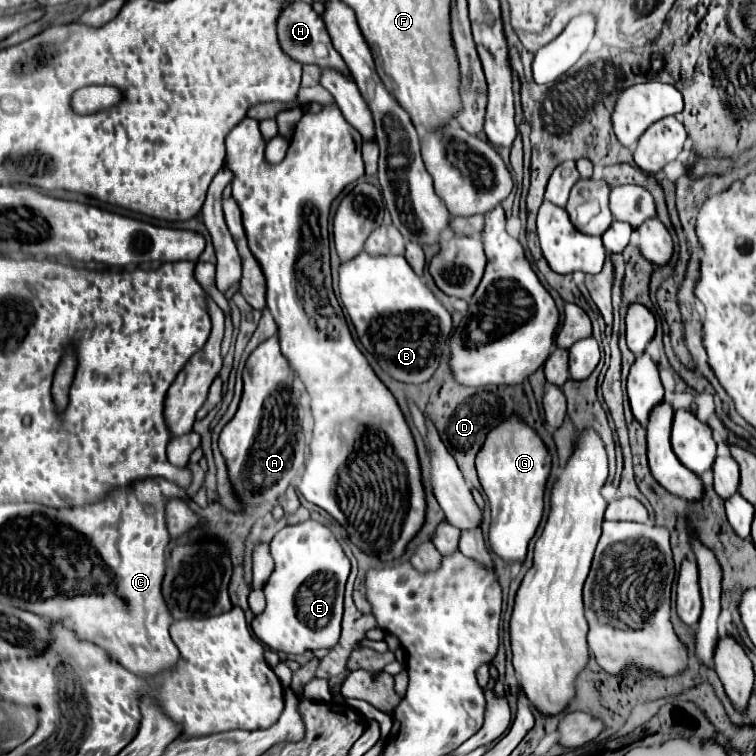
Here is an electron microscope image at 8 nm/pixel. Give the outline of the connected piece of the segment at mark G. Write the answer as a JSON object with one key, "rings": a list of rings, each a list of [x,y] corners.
{"rings":[[[507,417],[491,433],[477,457],[477,473],[481,487],[491,505],[489,545],[501,559],[513,563],[523,561],[527,545],[533,539],[545,507],[545,483],[551,473],[551,455],[539,433],[523,421],[523,417]]]}

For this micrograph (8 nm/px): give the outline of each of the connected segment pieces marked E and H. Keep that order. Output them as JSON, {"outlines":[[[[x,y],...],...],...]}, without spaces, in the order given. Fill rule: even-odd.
{"outlines":[[[[309,519],[303,523],[283,527],[271,541],[271,555],[275,559],[275,571],[265,583],[267,607],[261,615],[255,615],[251,629],[255,637],[265,643],[269,649],[287,655],[301,655],[305,651],[331,649],[339,641],[341,633],[341,615],[343,615],[343,591],[349,577],[349,559],[335,539],[335,535],[321,523]]],[[[303,1],[291,3],[291,5],[283,11],[283,15],[279,17],[277,35],[279,35],[279,43],[281,43],[283,51],[285,51],[287,55],[291,55],[295,61],[299,61],[299,63],[327,63],[329,69],[339,69],[339,73],[343,73],[343,71],[349,73],[345,61],[339,57],[339,53],[335,51],[335,47],[333,47],[333,43],[331,43],[331,39],[329,39],[329,33],[327,33],[327,29],[325,29],[323,19],[313,11],[311,5],[303,3]],[[317,45],[325,45],[327,51],[329,51],[329,55],[315,55],[315,47],[317,47]]]]}

